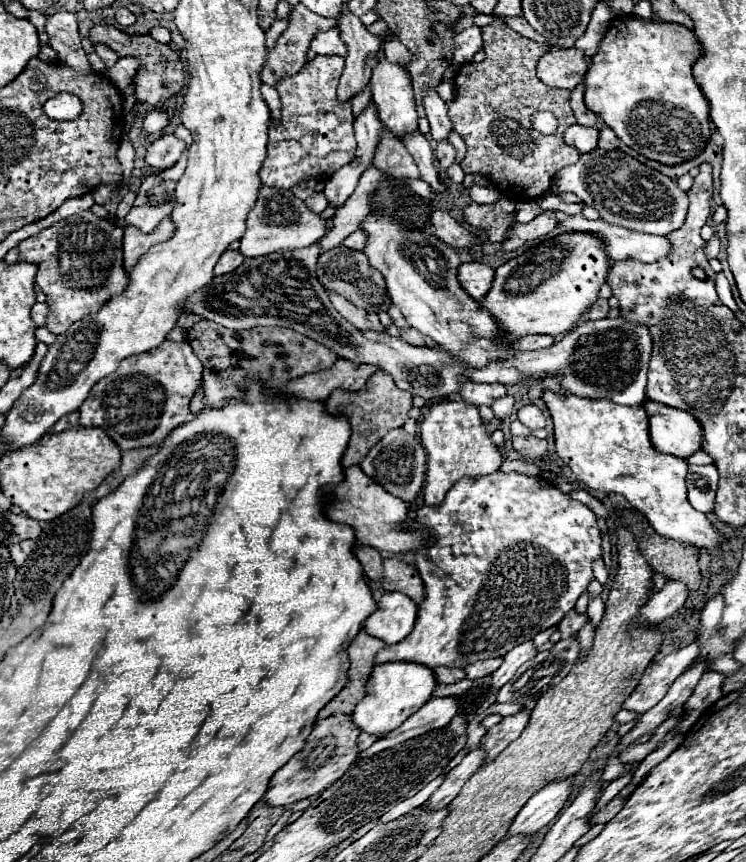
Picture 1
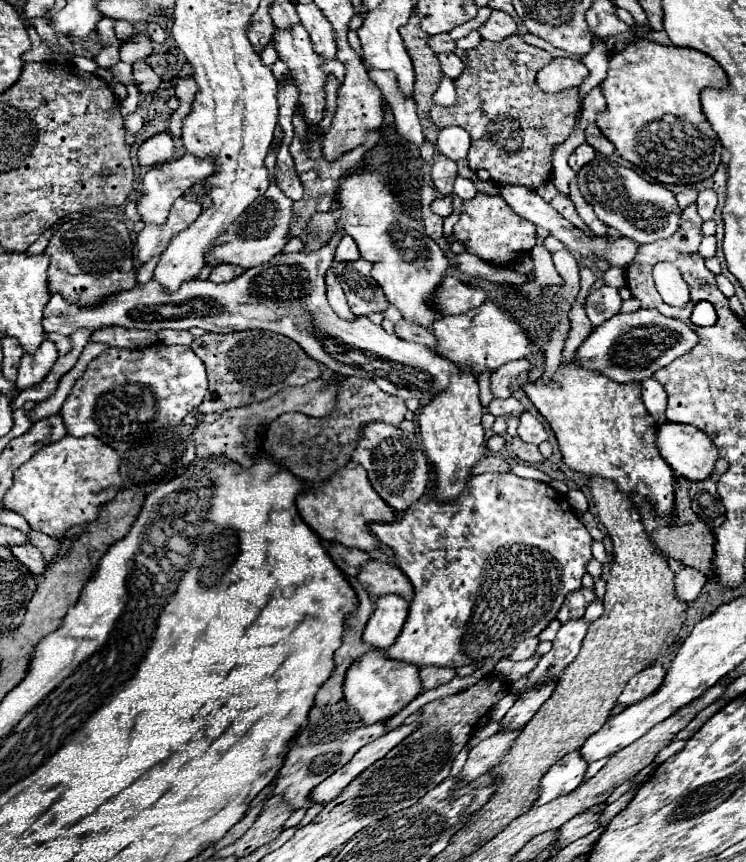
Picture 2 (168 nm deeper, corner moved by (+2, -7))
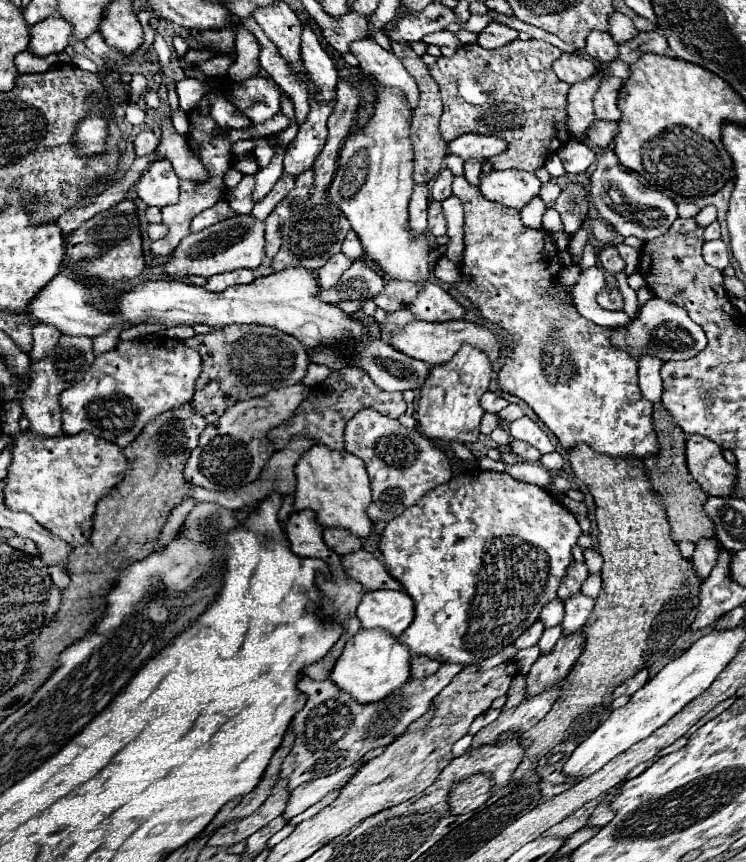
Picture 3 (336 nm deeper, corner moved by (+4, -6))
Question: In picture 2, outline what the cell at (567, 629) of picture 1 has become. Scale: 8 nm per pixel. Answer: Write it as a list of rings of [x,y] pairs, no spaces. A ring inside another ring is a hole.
[[[566,599],[566,601],[564,601],[564,605],[562,605],[562,607],[560,607],[560,611],[558,611],[558,621],[560,621],[560,623],[564,623],[564,621],[568,621],[568,619],[572,619],[572,617],[582,617],[582,615],[584,615],[584,609],[586,609],[586,605],[582,605],[580,609],[570,607],[570,601]]]

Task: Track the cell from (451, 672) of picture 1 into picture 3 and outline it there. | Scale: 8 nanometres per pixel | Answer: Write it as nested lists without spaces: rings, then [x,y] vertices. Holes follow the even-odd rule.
[[[412,656],[412,670],[410,672],[412,672],[414,680],[424,680],[424,678],[436,674],[440,666],[442,664],[432,662],[428,656]]]

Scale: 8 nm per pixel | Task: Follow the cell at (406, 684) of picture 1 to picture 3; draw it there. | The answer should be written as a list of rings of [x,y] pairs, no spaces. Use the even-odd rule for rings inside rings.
[[[360,630],[354,640],[348,640],[330,678],[338,688],[352,694],[356,702],[374,704],[394,694],[410,680],[410,652],[394,636],[386,636],[386,632]]]

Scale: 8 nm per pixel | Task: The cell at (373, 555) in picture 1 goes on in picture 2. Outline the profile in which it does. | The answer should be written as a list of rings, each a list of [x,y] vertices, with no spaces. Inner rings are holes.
[[[330,543],[328,553],[330,553],[332,561],[338,565],[338,569],[342,569],[350,577],[356,577],[360,565],[364,565],[370,559],[370,555],[366,551],[344,547],[340,543]]]

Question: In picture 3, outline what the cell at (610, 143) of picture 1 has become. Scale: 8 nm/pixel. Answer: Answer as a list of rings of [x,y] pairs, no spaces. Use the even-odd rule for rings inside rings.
[[[594,120],[590,124],[590,128],[586,130],[586,136],[590,140],[590,144],[600,146],[600,148],[608,148],[612,138],[616,132],[616,122],[606,122],[606,120]]]

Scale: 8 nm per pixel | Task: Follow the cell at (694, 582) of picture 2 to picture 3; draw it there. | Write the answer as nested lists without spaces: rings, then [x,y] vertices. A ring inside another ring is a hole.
[[[716,538],[702,540],[702,542],[696,546],[696,550],[694,550],[690,562],[694,564],[692,570],[698,574],[698,578],[704,580],[704,578],[710,574],[710,570],[714,568],[714,564],[716,564],[716,550],[718,550],[718,540],[716,540]]]

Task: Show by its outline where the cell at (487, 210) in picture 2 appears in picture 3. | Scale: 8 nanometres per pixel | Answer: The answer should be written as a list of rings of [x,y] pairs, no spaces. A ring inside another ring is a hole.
[[[464,176],[454,178],[452,192],[462,200],[466,214],[464,258],[460,268],[466,284],[454,286],[482,310],[482,316],[488,322],[502,326],[514,338],[514,348],[506,356],[498,374],[500,390],[522,398],[552,430],[552,434],[556,434],[566,450],[572,450],[578,444],[588,444],[594,452],[612,458],[634,456],[638,460],[646,460],[650,456],[658,456],[658,438],[652,428],[652,402],[648,402],[638,388],[638,362],[630,360],[626,352],[610,344],[610,328],[586,320],[574,306],[562,306],[540,294],[540,290],[552,286],[562,268],[550,234],[526,228],[518,210],[486,200],[476,186],[466,182]]]

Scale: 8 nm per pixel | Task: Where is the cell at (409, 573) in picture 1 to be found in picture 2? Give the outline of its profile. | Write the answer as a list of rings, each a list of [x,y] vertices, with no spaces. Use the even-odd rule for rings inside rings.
[[[368,561],[366,565],[362,565],[358,571],[358,581],[370,595],[376,597],[390,593],[396,593],[406,601],[412,601],[414,597],[414,587],[410,579],[398,567],[382,561]]]

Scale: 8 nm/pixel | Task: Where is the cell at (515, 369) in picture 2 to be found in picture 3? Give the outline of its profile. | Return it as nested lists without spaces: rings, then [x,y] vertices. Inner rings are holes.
[[[492,390],[484,392],[480,402],[482,402],[482,406],[484,406],[484,410],[486,410],[486,412],[494,412],[494,414],[496,414],[496,412],[500,412],[502,408],[506,408],[506,406],[508,406],[508,402],[506,402],[500,394],[494,394]]]

